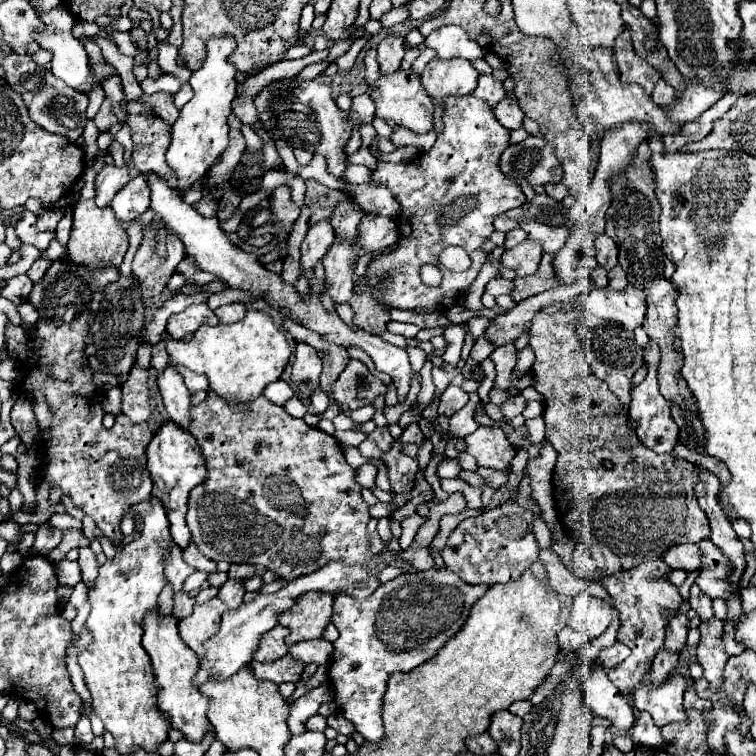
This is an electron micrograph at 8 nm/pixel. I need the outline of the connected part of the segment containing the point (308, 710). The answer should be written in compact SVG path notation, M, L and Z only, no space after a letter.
M320 685L310 689L306 695L302 695L300 699L296 699L290 704L290 713L287 719L289 729L293 735L300 735L306 729L306 721L318 713L322 703L334 701L334 693L332 693L332 685Z

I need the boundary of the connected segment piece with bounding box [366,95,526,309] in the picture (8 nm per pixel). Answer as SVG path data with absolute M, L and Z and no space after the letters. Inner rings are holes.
M474 95L468 97L446 97L446 111L444 111L444 133L438 135L436 145L432 147L432 151L428 153L420 153L416 155L416 159L412 161L404 161L404 163L382 163L378 161L378 169L372 173L372 183L374 185L386 185L392 195L396 197L396 201L402 205L400 215L404 215L404 219L400 221L400 241L398 241L398 249L392 255L384 255L378 257L370 263L366 277L372 275L380 275L386 273L388 275L388 283L384 285L386 291L378 293L378 299L390 307L396 309L416 309L416 307L440 307L448 309L454 305L454 301L468 291L468 287L472 285L472 281L476 279L480 267L486 263L486 253L480 251L480 245L490 239L492 231L494 231L494 219L502 213L506 213L508 209L516 209L520 205L526 203L526 197L520 189L520 185L510 179L504 177L500 173L500 153L510 145L510 131L504 129L492 115L492 109L488 109L488 105L480 99L476 99ZM450 245L460 245L472 259L472 267L464 273L454 273L448 271L440 265L438 255L442 253L444 247ZM422 265L436 265L442 269L442 283L438 287L428 287L420 279L420 267Z

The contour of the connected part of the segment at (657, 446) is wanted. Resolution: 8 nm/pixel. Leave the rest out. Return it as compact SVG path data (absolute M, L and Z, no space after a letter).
M654 339L648 341L648 345L644 347L644 367L646 367L646 379L632 389L632 401L630 401L630 417L638 423L638 439L644 447L656 451L656 453L670 453L674 449L674 445L678 443L678 427L672 421L670 415L670 405L668 401L662 397L662 393L658 391L658 361L660 361L660 351Z

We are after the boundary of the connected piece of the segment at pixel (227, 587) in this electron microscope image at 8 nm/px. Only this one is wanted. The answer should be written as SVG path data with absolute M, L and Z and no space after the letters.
M228 579L228 581L222 585L218 597L222 599L222 603L224 603L228 609L236 609L236 607L240 607L240 603L242 603L242 599L244 599L244 593L246 593L246 591L244 591L244 587L242 587L242 581Z

